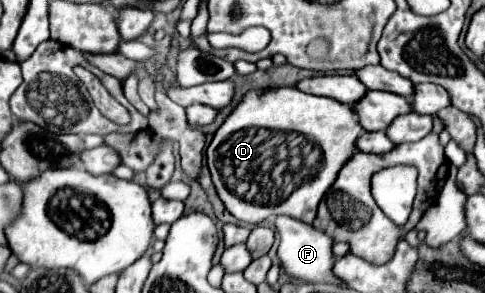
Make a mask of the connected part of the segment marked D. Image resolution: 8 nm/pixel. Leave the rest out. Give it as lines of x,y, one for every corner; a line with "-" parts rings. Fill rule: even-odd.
297,88
251,90
243,96
239,106
227,116
227,120
215,132
207,148
207,164
221,202
225,204
227,212
233,214
239,222
259,224
267,220
271,214
287,214
311,224
315,220
321,198
335,182
343,164
357,152
355,142
361,136
361,130
363,128
355,116
355,110
349,104
341,104
333,98
311,96
-
267,148
271,148
271,156
267,156

